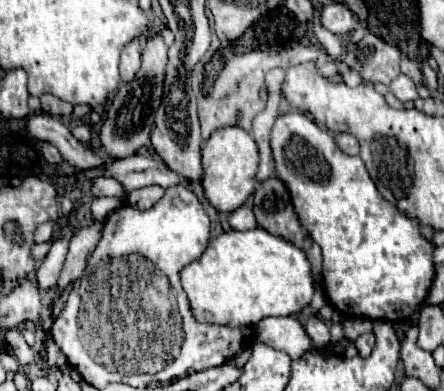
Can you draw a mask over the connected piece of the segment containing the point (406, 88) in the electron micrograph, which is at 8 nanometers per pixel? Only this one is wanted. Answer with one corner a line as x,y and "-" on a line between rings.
405,74
397,76
397,78
389,84
389,92
393,92
401,102
409,102
409,100
417,100
417,98
419,98
413,80
409,80

